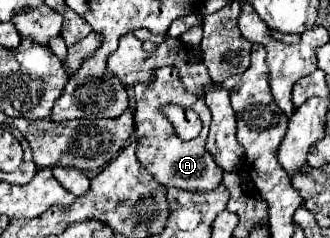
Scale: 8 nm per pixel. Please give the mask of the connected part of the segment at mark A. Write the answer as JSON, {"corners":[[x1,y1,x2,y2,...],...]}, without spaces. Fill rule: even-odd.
{"corners":[[155,68,153,76,147,84,135,84,135,98,137,98,137,112,135,112,135,138,137,138,137,158,147,168,147,172,163,186,175,186,181,190,211,190,219,186,223,180,223,170,215,164,211,154,205,150,205,140,209,133,211,112,207,104,197,94,185,90,179,72,175,68],[165,104,179,104,183,108,191,108,199,114,203,122,203,130,197,138,183,142,175,134,173,126,163,118,161,106]]}

